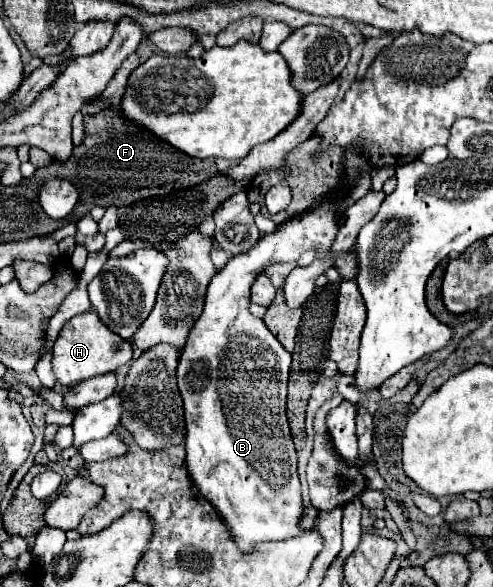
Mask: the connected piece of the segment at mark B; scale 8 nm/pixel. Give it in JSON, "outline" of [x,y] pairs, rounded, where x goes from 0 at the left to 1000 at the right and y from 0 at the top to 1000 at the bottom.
{"outline":[[[669,341],[653,344],[625,365],[564,385],[556,399],[531,402],[527,416],[519,416],[507,429],[471,440],[422,484],[414,532],[389,555],[365,600],[357,644],[365,675],[373,681],[377,797],[410,845],[442,865],[491,940],[511,940],[515,927],[523,923],[576,920],[613,910],[613,899],[604,899],[604,886],[613,879],[613,848],[609,818],[600,807],[600,767],[580,716],[580,651],[588,634],[588,603],[540,559],[535,545],[507,535],[507,487],[548,443],[604,443],[609,433],[629,422],[645,426],[641,440],[665,436],[682,395],[686,365],[682,348]]]}

